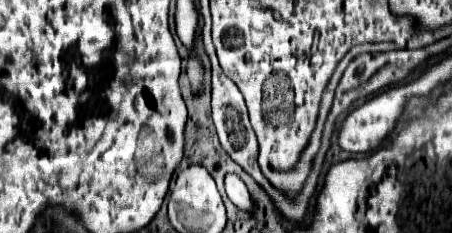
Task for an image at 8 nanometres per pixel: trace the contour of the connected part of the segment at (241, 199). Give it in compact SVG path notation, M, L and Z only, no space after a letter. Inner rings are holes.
M234 173L226 175L224 187L226 187L228 199L230 199L236 207L240 207L240 209L244 209L244 211L252 211L252 209L254 209L254 203L252 203L252 199L250 199L248 187L244 185L244 181L242 181L238 175L234 175Z

